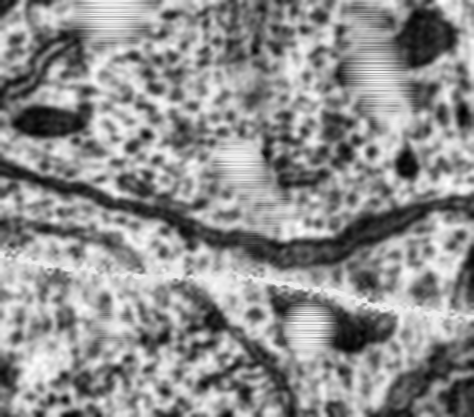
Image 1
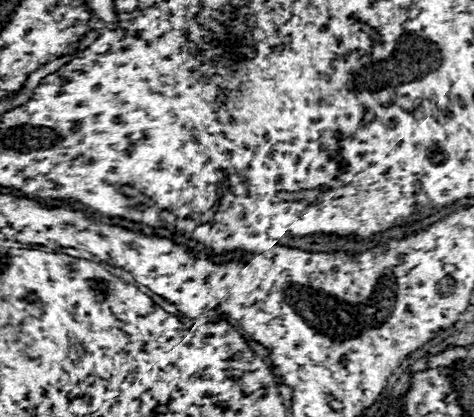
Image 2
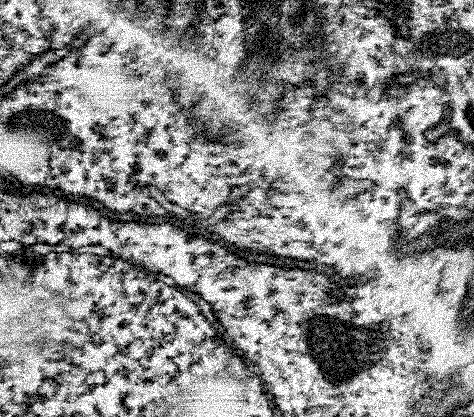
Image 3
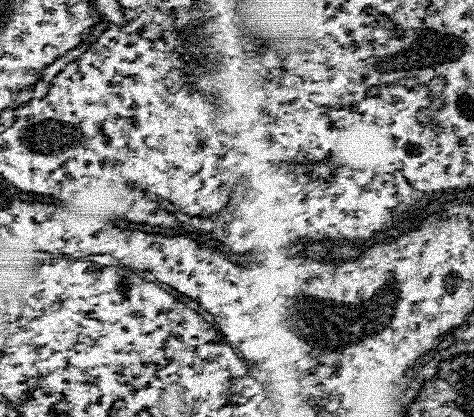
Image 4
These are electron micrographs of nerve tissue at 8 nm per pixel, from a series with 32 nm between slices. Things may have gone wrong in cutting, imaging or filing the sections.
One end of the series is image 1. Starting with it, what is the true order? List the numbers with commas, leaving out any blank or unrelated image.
1, 2, 4, 3

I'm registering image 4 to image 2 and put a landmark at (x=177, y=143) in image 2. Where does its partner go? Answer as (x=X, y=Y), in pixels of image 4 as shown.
(x=187, y=150)

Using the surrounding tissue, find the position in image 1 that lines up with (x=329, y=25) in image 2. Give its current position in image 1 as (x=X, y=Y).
(x=329, y=16)

